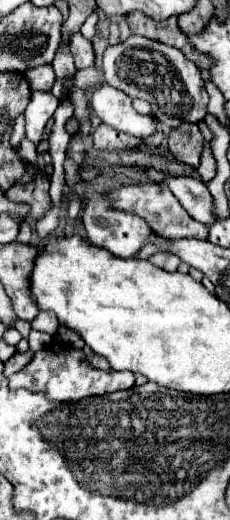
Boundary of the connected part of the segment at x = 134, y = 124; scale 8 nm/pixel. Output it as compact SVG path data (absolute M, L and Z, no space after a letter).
M103 84L93 92L91 108L101 122L135 138L145 140L157 132L153 116L143 116L135 112L135 108L131 106L131 98L125 92L111 88L109 84Z

